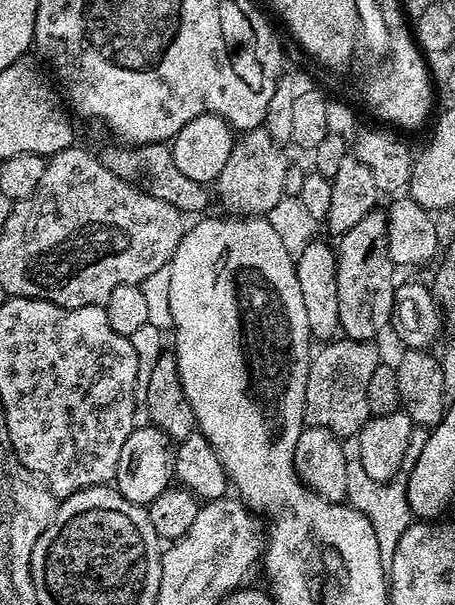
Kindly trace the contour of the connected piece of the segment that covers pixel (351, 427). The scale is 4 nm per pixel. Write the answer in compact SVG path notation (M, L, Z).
M336 338L315 349L308 362L304 418L311 427L329 428L341 438L355 437L370 418L366 389L382 356L371 340Z

